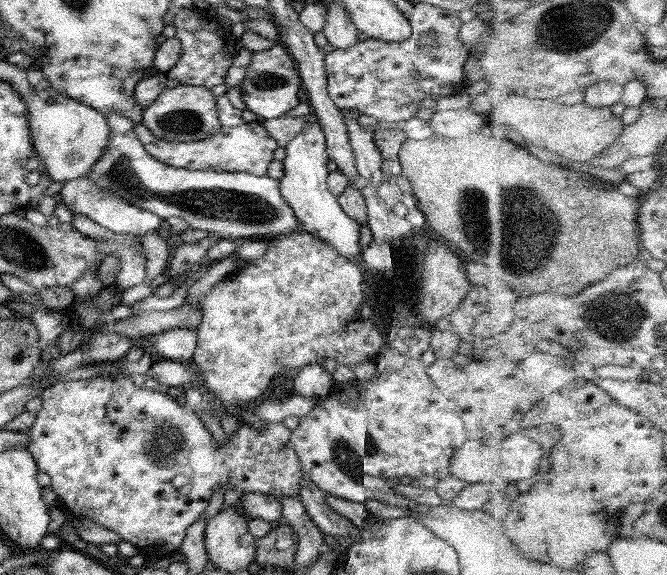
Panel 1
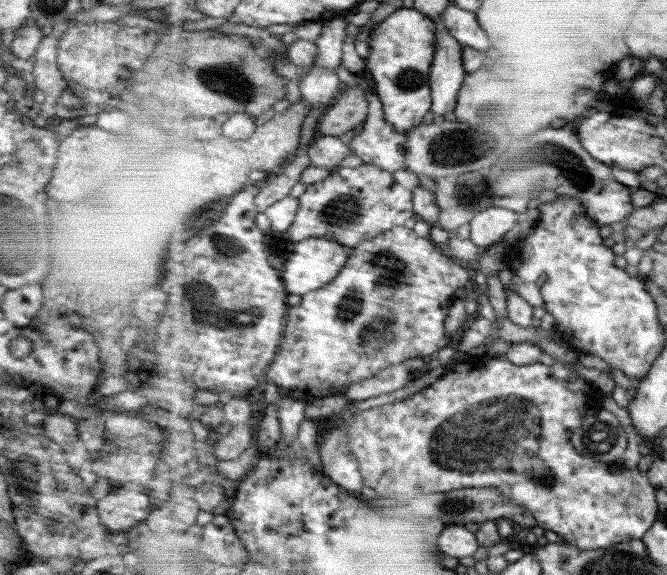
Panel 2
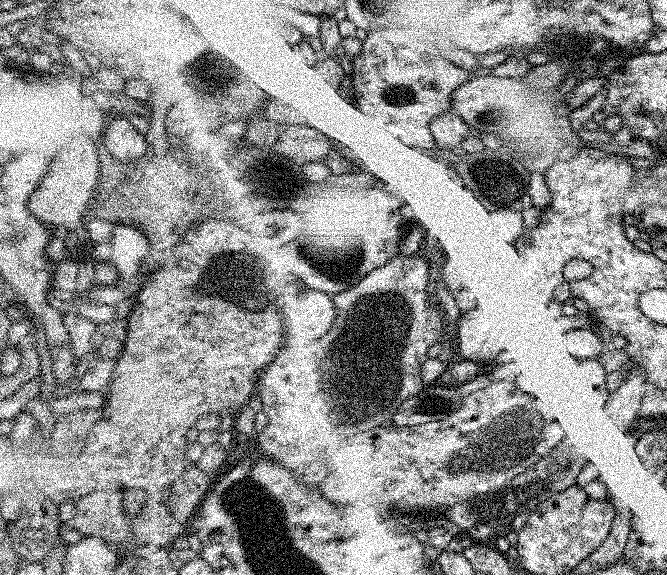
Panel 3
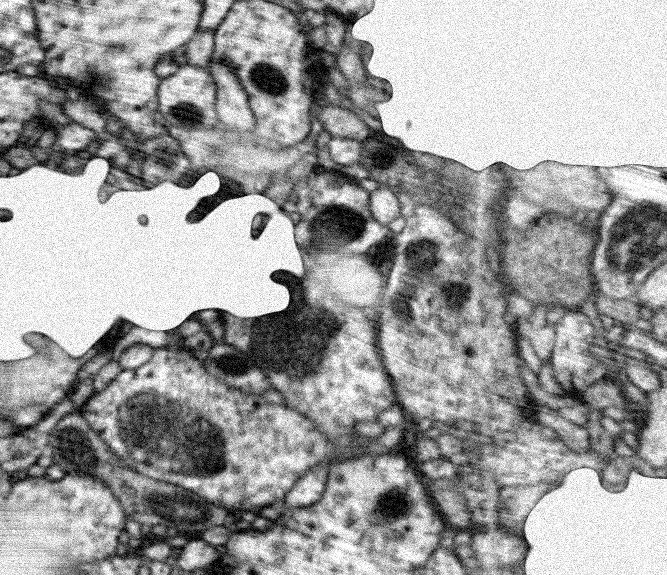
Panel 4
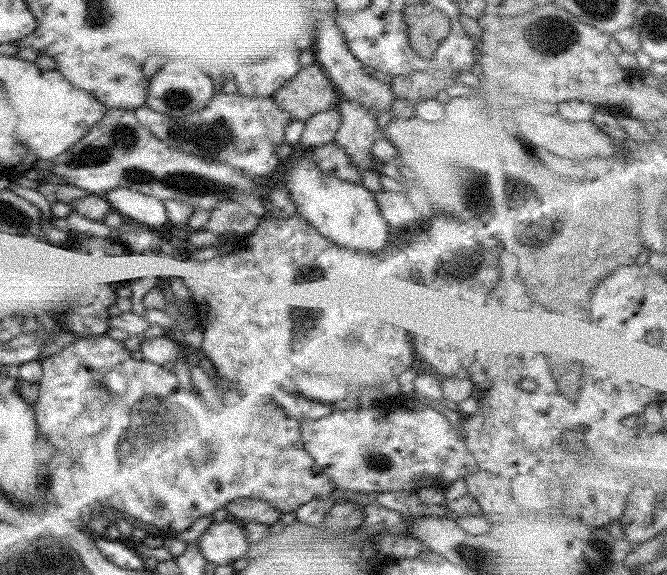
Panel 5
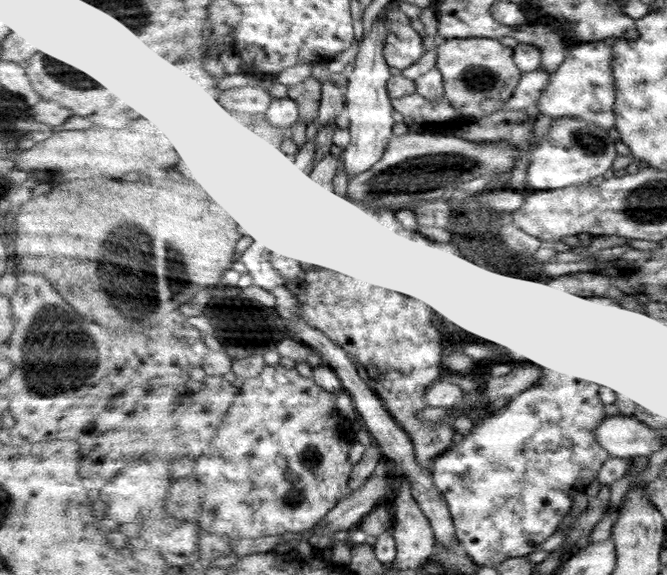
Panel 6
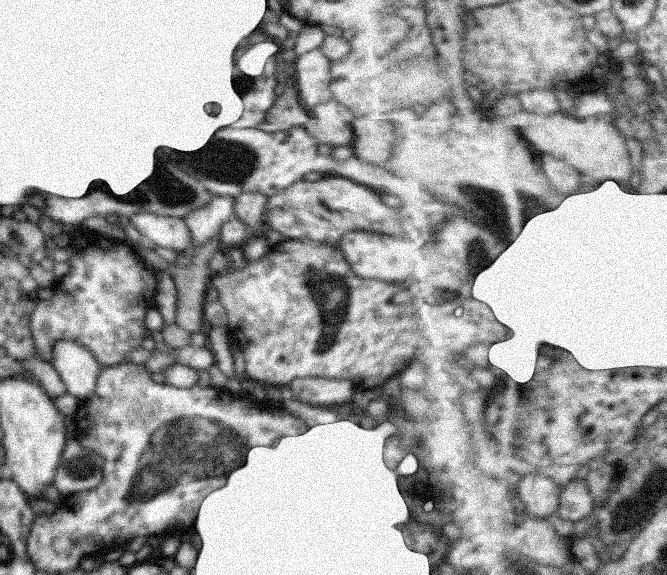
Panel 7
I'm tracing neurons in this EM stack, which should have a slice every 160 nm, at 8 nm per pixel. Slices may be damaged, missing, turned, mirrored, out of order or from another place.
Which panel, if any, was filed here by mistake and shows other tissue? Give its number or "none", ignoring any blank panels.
none

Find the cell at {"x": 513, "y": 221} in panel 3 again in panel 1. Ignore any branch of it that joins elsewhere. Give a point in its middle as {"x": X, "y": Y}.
{"x": 111, "y": 211}

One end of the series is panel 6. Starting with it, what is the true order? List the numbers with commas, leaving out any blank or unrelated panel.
6, 1, 5, 7, 2, 4, 3

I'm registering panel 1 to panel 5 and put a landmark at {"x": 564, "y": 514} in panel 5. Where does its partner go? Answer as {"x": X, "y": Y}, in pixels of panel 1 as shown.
{"x": 562, "y": 482}

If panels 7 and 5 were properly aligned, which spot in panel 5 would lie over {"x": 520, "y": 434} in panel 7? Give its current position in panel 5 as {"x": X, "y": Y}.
{"x": 513, "y": 451}

